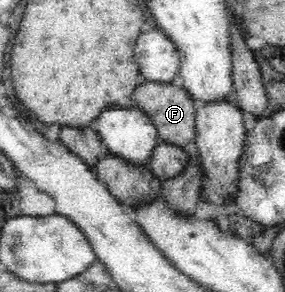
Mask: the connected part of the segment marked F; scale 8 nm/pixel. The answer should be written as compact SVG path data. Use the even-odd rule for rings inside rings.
M143 80L134 88L132 99L133 105L142 109L142 112L153 121L160 140L188 148L189 143L195 139L198 105L181 85L177 85L174 81Z

